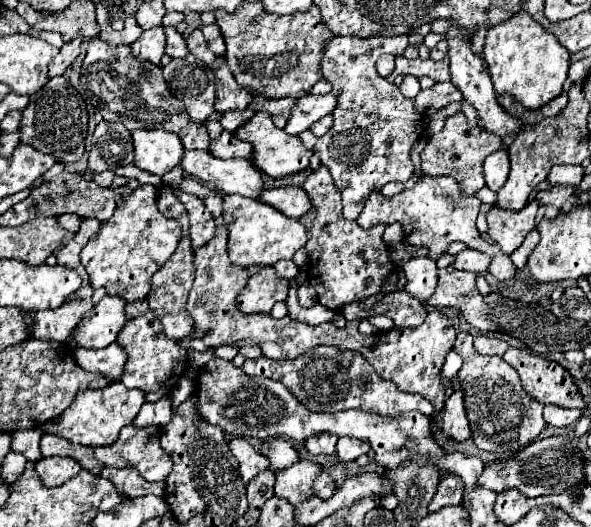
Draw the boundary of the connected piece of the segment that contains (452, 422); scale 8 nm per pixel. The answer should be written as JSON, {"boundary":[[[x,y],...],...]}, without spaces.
{"boundary":[[[460,390],[454,392],[442,408],[440,434],[450,440],[456,440],[456,442],[464,442],[466,438],[470,438],[470,426],[468,426],[468,418],[464,412],[464,402],[462,402]]]}

